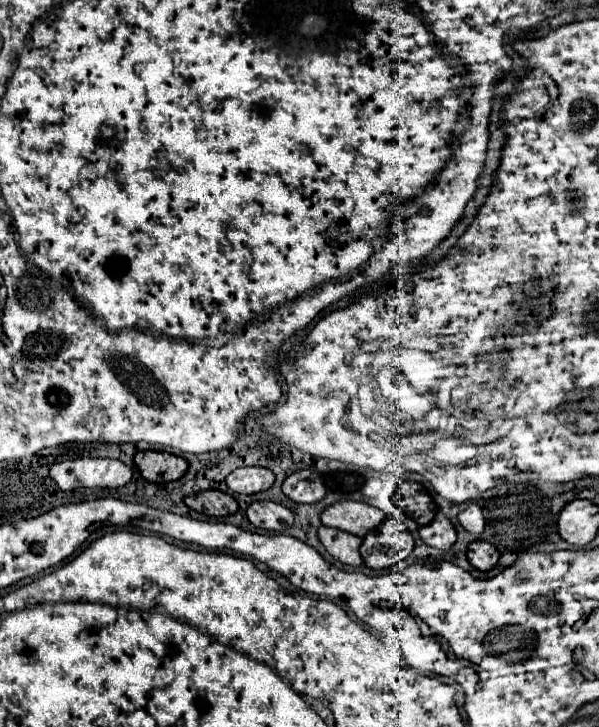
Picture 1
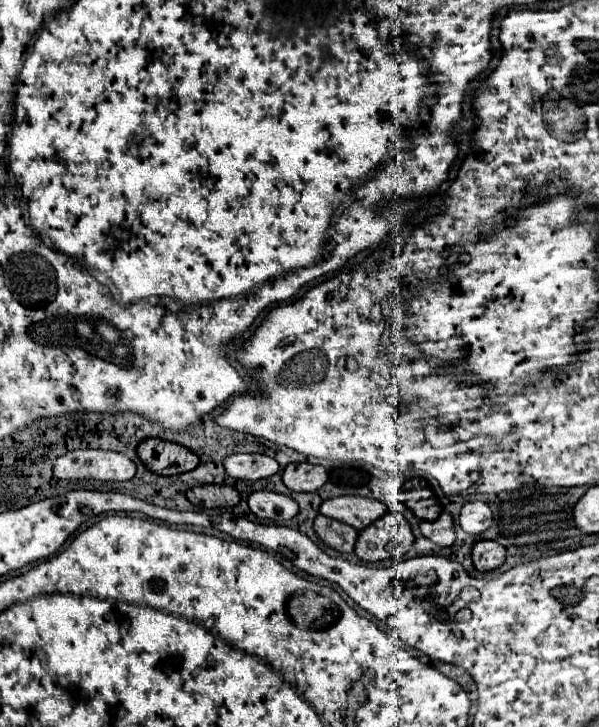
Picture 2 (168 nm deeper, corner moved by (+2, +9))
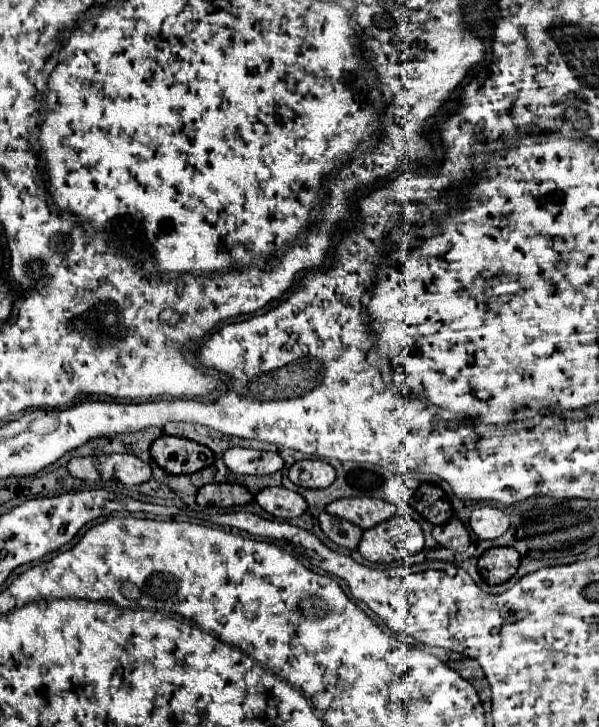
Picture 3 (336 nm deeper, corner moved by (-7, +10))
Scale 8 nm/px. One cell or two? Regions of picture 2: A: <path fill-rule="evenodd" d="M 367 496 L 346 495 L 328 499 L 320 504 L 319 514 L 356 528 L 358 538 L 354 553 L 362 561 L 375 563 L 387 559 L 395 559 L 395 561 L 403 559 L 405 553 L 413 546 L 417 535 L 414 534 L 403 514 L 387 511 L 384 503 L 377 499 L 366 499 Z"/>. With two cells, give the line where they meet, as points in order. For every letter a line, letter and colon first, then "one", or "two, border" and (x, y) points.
A: two, border (386, 509), (381, 516), (358, 532)

